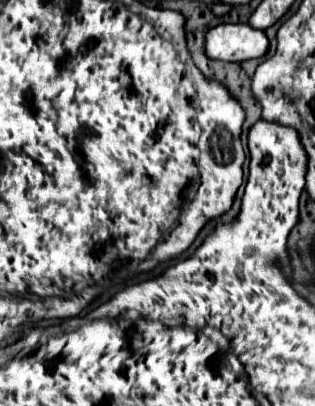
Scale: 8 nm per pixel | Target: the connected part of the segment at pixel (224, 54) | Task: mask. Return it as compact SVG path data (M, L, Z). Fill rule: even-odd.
M218 24L212 30L208 30L204 38L204 52L210 60L220 62L242 62L250 58L260 58L268 50L268 38L262 30L254 30L248 24Z

